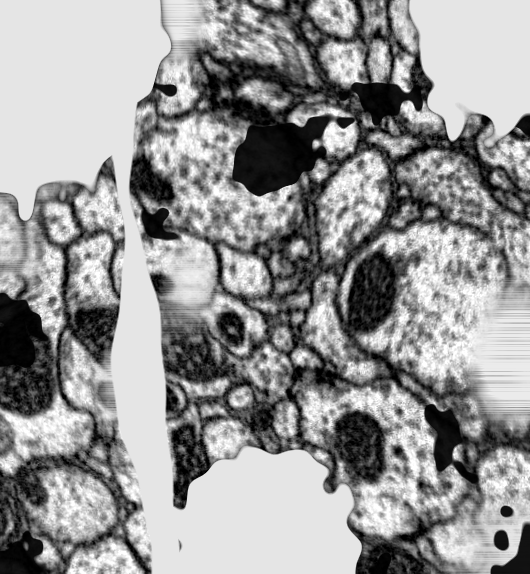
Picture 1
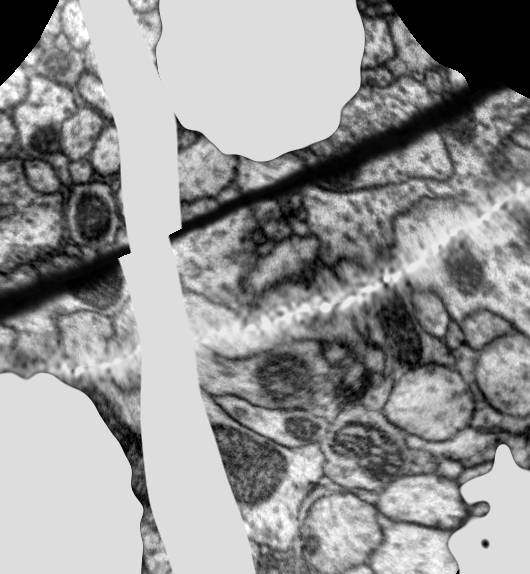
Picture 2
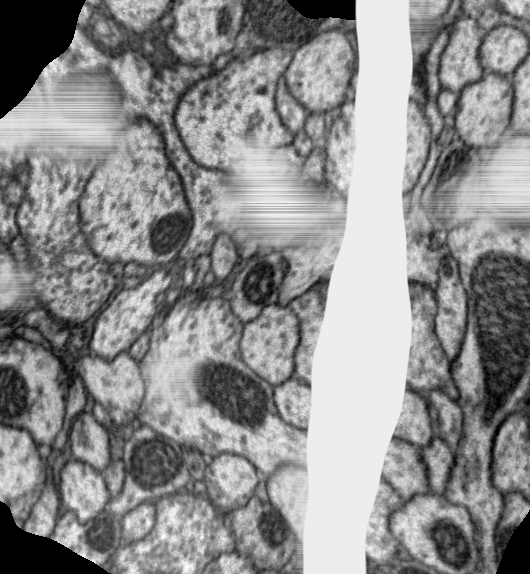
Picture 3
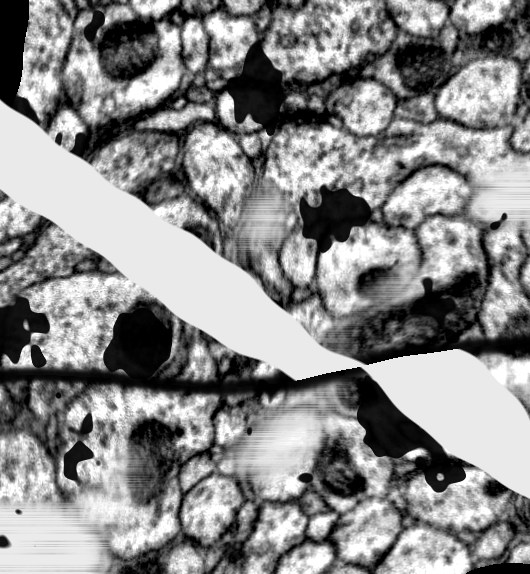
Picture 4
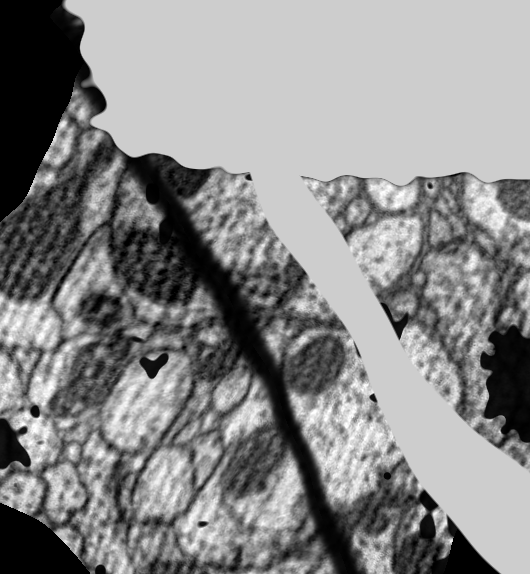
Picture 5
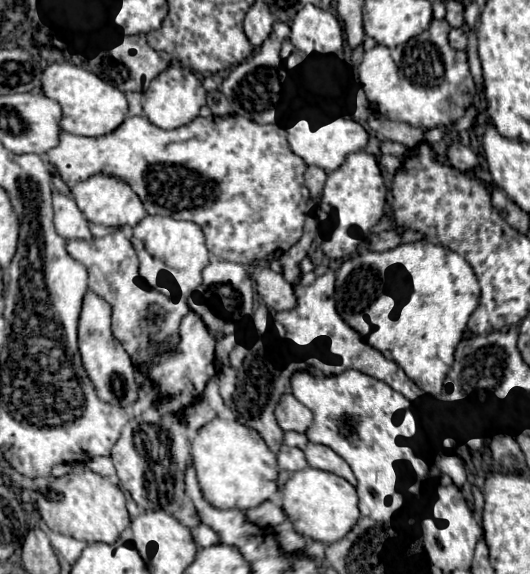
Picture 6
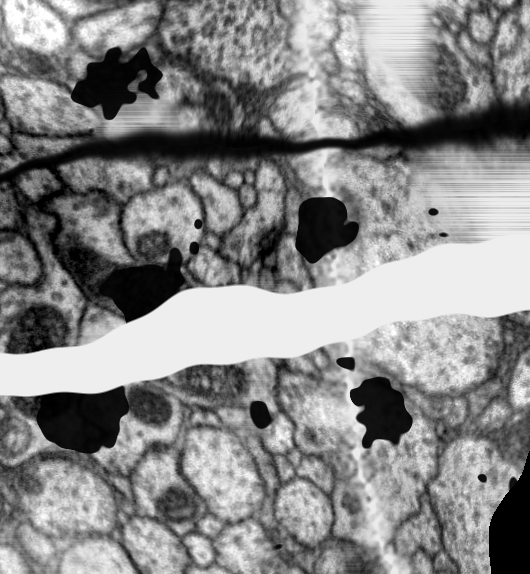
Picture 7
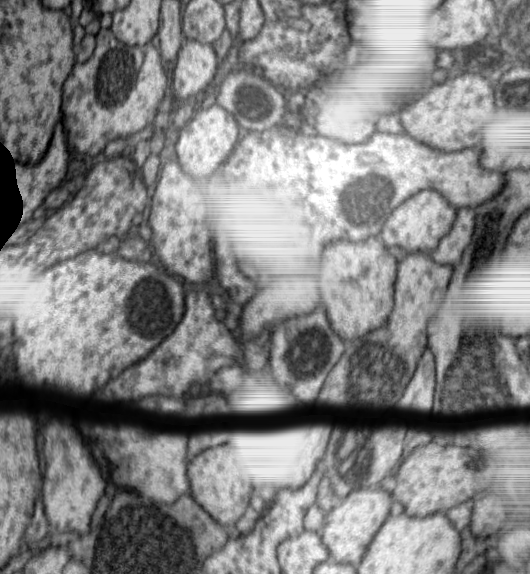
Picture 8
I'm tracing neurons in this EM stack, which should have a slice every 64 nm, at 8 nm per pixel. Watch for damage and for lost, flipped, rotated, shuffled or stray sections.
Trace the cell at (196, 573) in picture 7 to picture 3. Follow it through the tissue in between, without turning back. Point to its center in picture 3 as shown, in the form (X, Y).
(460, 66)

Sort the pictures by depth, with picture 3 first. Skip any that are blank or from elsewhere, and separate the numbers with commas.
3, 6, 2, 8, 5, 1, 4, 7

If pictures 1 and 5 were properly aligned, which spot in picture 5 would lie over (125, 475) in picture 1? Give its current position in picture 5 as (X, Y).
(44, 379)

